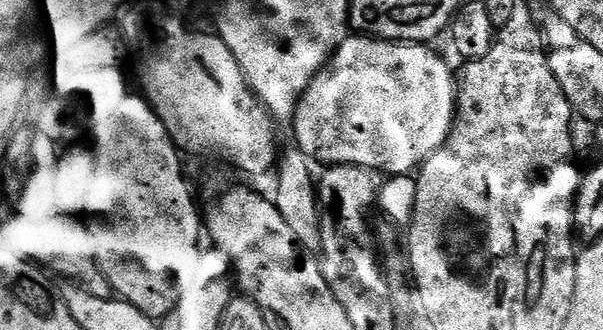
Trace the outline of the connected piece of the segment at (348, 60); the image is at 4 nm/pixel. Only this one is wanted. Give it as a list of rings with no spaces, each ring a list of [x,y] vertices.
[[[356,33],[340,42],[304,90],[294,120],[296,139],[300,142],[297,144],[299,150],[317,164],[344,164],[367,168],[372,173],[385,171],[388,177],[411,176],[448,140],[452,124],[456,122],[457,100],[457,76],[449,62],[431,46]]]

